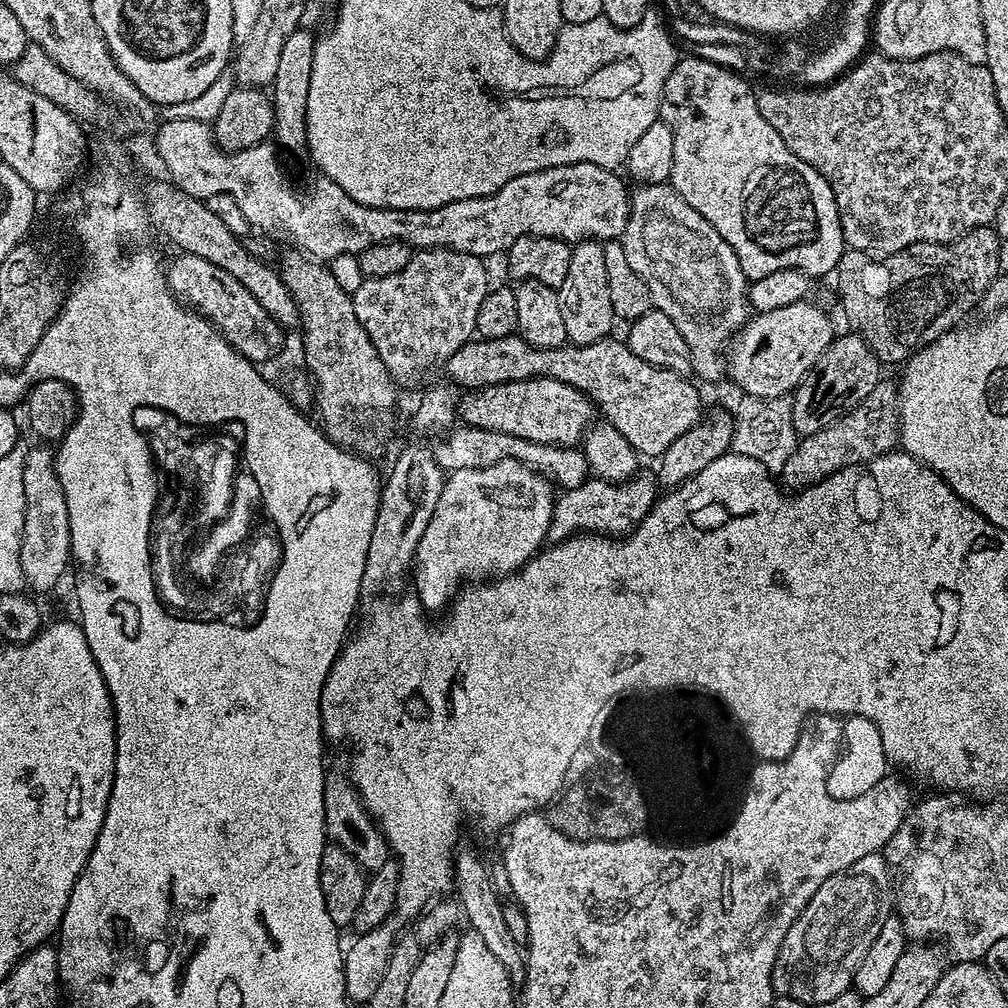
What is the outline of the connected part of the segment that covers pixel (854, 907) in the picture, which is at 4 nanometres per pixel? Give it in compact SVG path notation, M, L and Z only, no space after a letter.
M880 852L866 854L866 858L858 858L851 870L826 878L818 886L818 894L810 898L806 910L790 926L778 950L772 971L773 993L800 1000L805 1006L819 1006L849 991L859 964L866 958L874 938L878 938L882 914L893 907L894 880L892 884L891 878Z

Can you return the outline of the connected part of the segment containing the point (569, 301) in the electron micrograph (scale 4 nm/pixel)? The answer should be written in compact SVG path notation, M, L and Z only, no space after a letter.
M593 239L579 241L572 249L570 270L566 282L558 289L562 306L562 322L566 322L566 334L573 345L593 344L605 339L614 325L610 306L610 289L606 283L606 254L603 243Z

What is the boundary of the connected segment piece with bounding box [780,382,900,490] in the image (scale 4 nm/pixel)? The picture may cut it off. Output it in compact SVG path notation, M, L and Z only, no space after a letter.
M882 382L858 407L816 434L803 437L782 468L781 483L790 490L812 487L846 466L867 464L875 456L885 456L897 447L899 439L898 388L895 383Z

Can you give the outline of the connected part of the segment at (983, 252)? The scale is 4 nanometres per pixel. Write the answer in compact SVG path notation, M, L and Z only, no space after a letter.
M991 227L976 228L972 232L967 232L961 240L955 240L952 244L915 244L910 246L904 252L893 252L890 256L881 256L879 258L870 258L866 253L859 252L853 248L848 248L840 256L840 261L835 266L834 277L836 276L836 288L840 291L840 308L844 311L844 316L848 319L848 324L855 335L861 336L868 343L872 352L879 358L881 365L888 364L903 365L908 361L914 353L919 352L921 348L926 347L944 335L946 332L951 332L961 323L960 320L967 314L971 308L975 309L981 298L988 293L988 288L996 280L996 277L1001 275L1000 268L1000 247L1002 241Z

